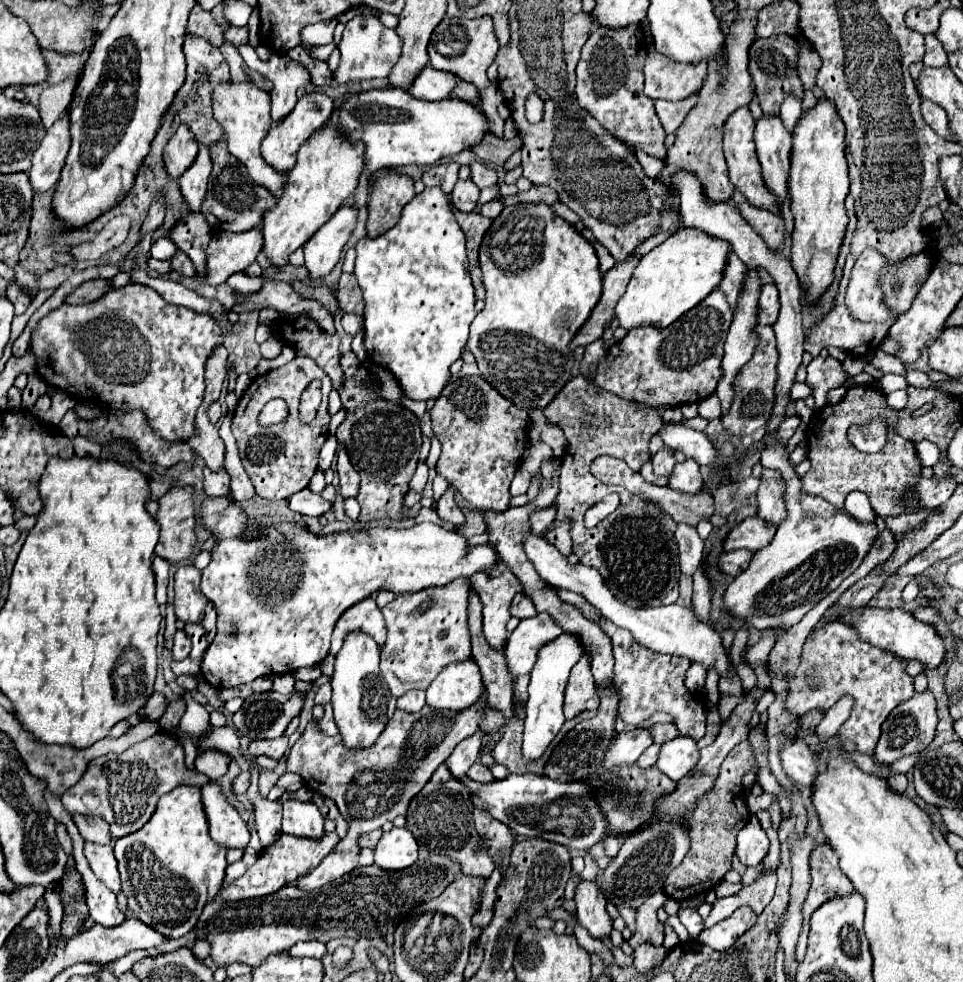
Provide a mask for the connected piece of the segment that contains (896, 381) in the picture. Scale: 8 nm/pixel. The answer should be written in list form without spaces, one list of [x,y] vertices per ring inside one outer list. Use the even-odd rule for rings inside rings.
[[[888,373],[880,379],[880,387],[884,393],[890,393],[890,391],[896,391],[896,389],[906,389],[908,383],[902,375],[894,375],[894,373]]]

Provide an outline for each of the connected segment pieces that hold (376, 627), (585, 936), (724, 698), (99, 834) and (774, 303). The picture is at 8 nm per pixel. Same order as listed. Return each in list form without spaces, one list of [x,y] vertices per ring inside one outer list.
[[[368,597],[368,601],[360,601],[360,605],[354,605],[354,609],[348,609],[348,613],[340,617],[340,621],[336,623],[334,635],[332,635],[332,649],[330,649],[332,655],[336,655],[342,649],[344,637],[352,631],[368,633],[378,643],[380,649],[384,647],[386,625],[384,625],[384,617],[380,609],[376,607],[374,599]]]
[[[578,921],[574,923],[574,935],[576,935],[578,943],[580,943],[586,951],[598,951],[598,953],[602,953],[602,957],[604,957],[606,963],[612,963],[612,953],[608,951],[608,947],[604,947],[600,941],[596,941]]]
[[[720,695],[720,701],[718,701],[718,713],[720,713],[720,719],[722,723],[730,721],[736,705],[740,705],[744,701],[744,697],[736,697],[736,695]]]
[[[78,813],[72,815],[80,835],[84,837],[84,841],[92,841],[92,843],[110,843],[110,833],[108,833],[108,825],[100,819],[100,817],[82,817]]]
[[[772,283],[764,285],[764,313],[762,313],[762,287],[760,287],[760,297],[758,297],[758,325],[774,325],[778,319],[778,293]]]

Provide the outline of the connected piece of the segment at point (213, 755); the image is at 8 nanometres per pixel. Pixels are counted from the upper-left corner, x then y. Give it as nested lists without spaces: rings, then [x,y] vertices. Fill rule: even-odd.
[[[208,749],[196,757],[194,769],[204,773],[208,779],[220,779],[226,773],[230,761],[232,761],[232,757],[228,753],[222,753],[218,749]]]

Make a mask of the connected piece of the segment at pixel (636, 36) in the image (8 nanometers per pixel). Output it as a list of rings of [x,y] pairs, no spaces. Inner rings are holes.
[[[628,25],[624,29],[596,29],[590,33],[582,57],[576,67],[576,99],[582,109],[588,111],[610,135],[622,141],[632,151],[642,151],[650,157],[664,159],[666,133],[660,129],[660,121],[654,111],[654,101],[644,97],[644,59],[646,41],[640,25]]]

